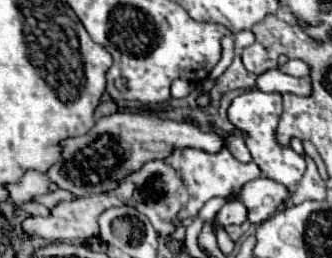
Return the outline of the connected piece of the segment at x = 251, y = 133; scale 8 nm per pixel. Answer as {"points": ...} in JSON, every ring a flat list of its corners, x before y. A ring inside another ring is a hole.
{"points":[[252,89,252,91,244,91,240,93,230,109,228,109,228,119,230,123,246,133,246,145,252,153,252,159,254,163,260,167,262,175,286,185,286,187,292,187,296,183,300,183,300,179,304,177,306,173,306,159,302,155,298,155,292,147,284,147,284,145,278,145,276,137,274,137,274,129,278,129,278,121,282,117,282,97,278,93,262,93,258,89]]}

